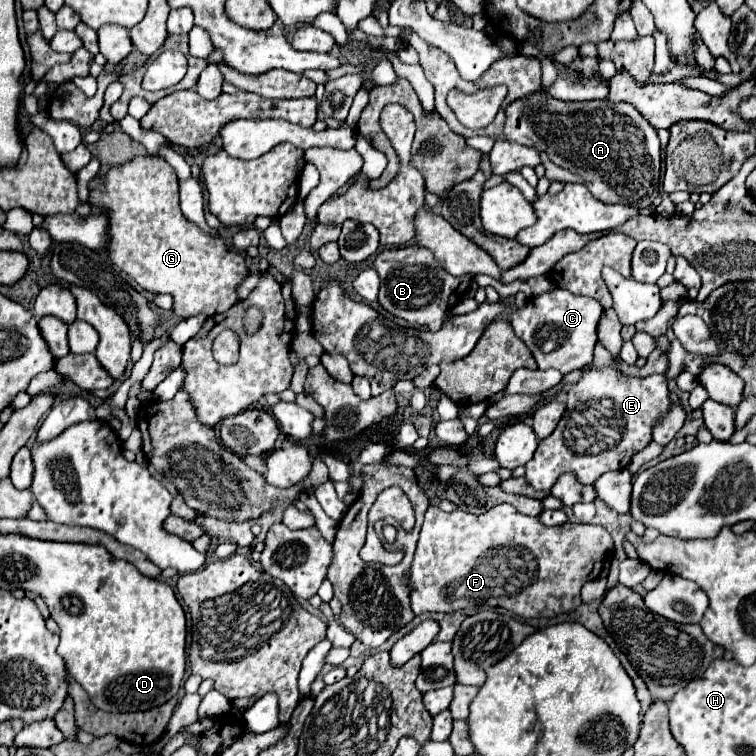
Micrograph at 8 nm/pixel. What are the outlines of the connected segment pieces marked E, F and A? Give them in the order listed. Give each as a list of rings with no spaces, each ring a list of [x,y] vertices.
[[[616,364],[604,368],[592,366],[582,370],[580,380],[572,384],[572,388],[568,390],[568,402],[562,420],[548,438],[540,440],[534,458],[526,464],[526,480],[536,490],[550,490],[554,480],[562,472],[574,472],[582,484],[592,484],[604,472],[624,470],[632,460],[632,456],[648,446],[648,442],[652,440],[652,426],[658,416],[668,412],[668,406],[670,406],[670,398],[668,398],[666,377],[663,374],[653,374],[645,378],[628,376]]]
[[[498,504],[482,516],[462,510],[442,512],[430,506],[420,532],[414,562],[410,566],[410,604],[414,614],[424,612],[456,612],[462,608],[476,608],[488,604],[502,606],[522,618],[552,618],[556,614],[572,612],[582,604],[580,590],[588,580],[600,576],[604,558],[612,548],[612,538],[602,526],[574,524],[544,526],[538,518],[520,514],[510,504]]]
[[[550,98],[550,106],[538,104],[540,108],[530,108],[526,102],[512,102],[506,106],[506,124],[504,136],[510,142],[520,142],[524,146],[532,146],[540,152],[546,168],[548,180],[558,182],[580,182],[584,184],[594,198],[604,204],[630,204],[634,208],[648,208],[658,196],[660,186],[660,140],[656,128],[630,104],[626,102],[610,102],[604,100],[588,100],[578,104],[566,104],[562,100]]]

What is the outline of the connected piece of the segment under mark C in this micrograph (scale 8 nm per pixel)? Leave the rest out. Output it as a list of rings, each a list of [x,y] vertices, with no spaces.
[[[554,288],[526,302],[524,308],[514,310],[508,320],[516,336],[528,346],[540,370],[556,368],[562,374],[588,366],[594,358],[596,326],[602,316],[602,306],[588,296],[574,296],[568,290]]]

